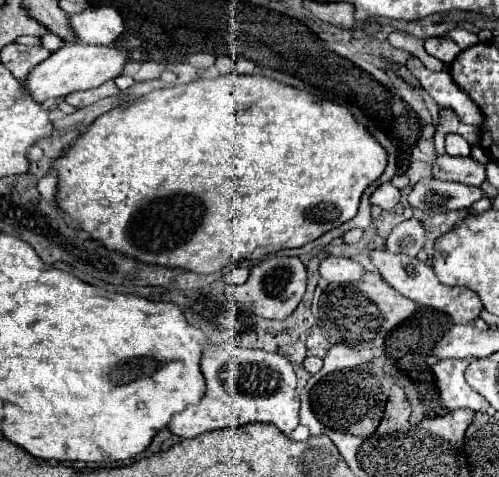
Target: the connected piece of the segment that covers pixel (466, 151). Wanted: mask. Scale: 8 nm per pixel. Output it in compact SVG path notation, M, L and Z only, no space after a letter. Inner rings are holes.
M448 134L446 136L446 154L450 156L470 156L472 146L458 134Z

